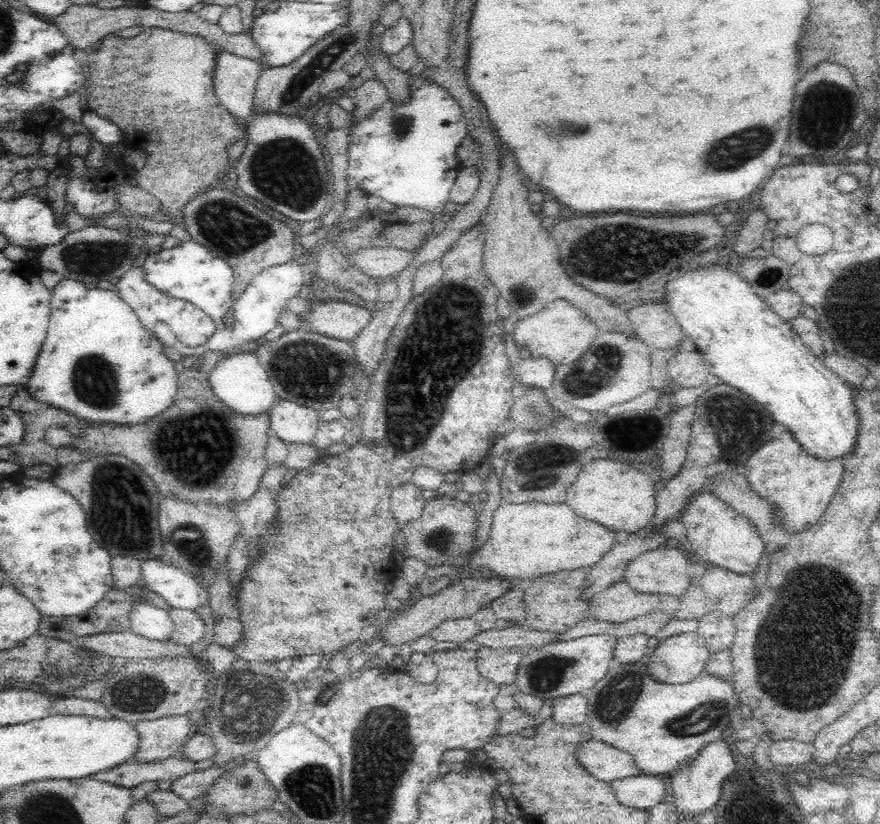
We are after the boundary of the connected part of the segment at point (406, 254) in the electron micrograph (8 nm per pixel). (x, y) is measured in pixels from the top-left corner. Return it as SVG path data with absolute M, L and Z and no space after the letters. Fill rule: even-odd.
M362 248L356 252L350 252L346 256L346 262L361 270L364 275L378 281L386 277L400 275L413 262L416 253L407 249L390 248Z

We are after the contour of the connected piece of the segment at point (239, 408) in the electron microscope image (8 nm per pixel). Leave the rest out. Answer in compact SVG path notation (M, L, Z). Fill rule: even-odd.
M237 353L222 357L207 374L212 393L216 394L226 407L240 414L268 413L278 400L267 370L254 354Z

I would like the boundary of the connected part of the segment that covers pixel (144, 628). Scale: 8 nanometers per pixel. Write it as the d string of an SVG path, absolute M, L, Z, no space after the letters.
M140 600L132 606L130 628L132 632L148 640L170 640L170 632L174 628L174 623L168 611L145 600Z

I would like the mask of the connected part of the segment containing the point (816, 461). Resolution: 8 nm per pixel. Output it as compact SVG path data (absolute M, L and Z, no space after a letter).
M790 431L763 444L744 463L744 474L750 487L776 509L776 521L786 531L804 530L826 512L844 476L842 458L824 460L810 455L796 442Z

